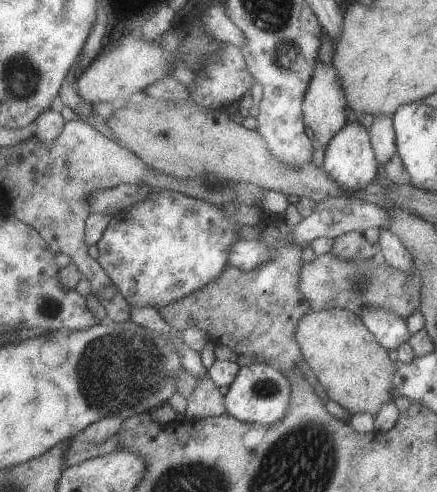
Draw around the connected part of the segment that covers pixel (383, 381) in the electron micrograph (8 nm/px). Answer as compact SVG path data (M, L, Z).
M341 309L311 311L299 318L299 322L295 326L295 341L299 344L305 363L325 390L328 400L343 408L350 416L369 414L374 417L383 404L394 402L393 394L391 394L391 388L393 388L391 382L393 372L395 372L395 363L389 360L388 351L381 348L377 340L359 320L359 316L353 312Z

